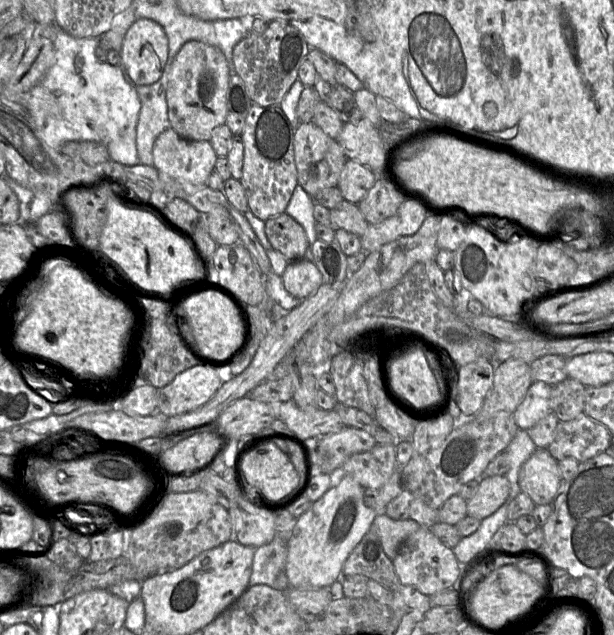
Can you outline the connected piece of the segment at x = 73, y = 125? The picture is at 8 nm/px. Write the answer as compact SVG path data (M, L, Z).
M59 29L54 41L55 48L55 62L46 73L45 77L28 92L27 108L26 111L35 125L45 143L54 148L59 149L59 146L66 141L96 141L104 143L108 149L110 159L114 162L134 166L141 164L136 147L136 126L138 121L139 112L141 109L141 101L138 97L136 89L133 84L129 84L124 77L123 70L118 66L113 66L109 63L101 63L97 60L95 51L98 47L100 38L75 38L67 32Z

